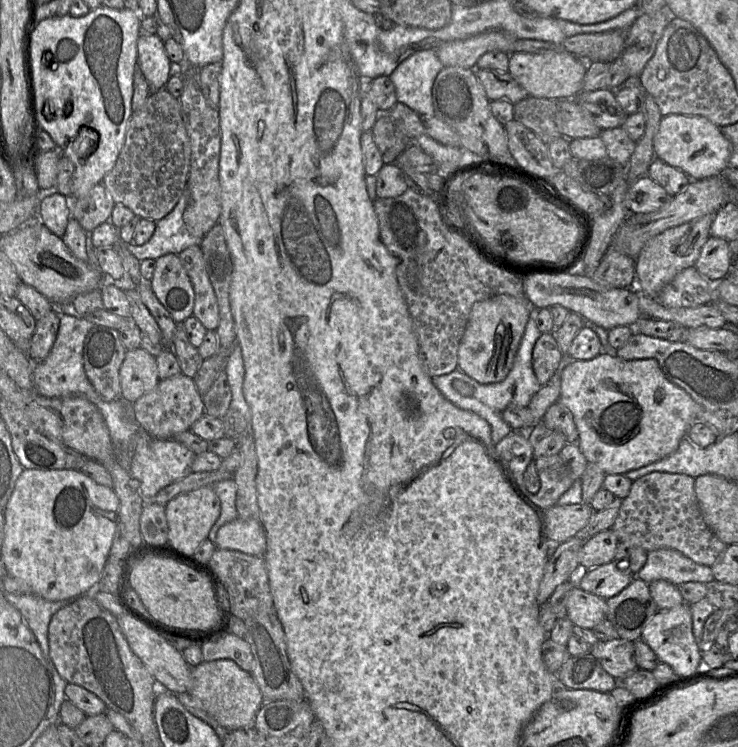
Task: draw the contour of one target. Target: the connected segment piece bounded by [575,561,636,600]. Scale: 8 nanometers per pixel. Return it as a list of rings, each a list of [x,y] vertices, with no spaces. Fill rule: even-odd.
[[[611,561],[581,572],[575,580],[584,591],[607,600],[619,594],[635,577],[628,571],[620,570],[617,564]]]

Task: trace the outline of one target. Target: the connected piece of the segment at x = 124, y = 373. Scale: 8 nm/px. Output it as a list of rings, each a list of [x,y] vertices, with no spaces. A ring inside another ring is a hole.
[[[142,348],[127,350],[119,379],[122,399],[126,403],[134,403],[160,381],[156,357]]]

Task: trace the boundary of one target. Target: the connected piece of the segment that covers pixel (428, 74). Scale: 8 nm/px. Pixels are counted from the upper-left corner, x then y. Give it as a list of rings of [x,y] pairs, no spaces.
[[[435,49],[419,50],[410,55],[389,75],[397,102],[423,116],[435,117],[432,86],[443,68]]]

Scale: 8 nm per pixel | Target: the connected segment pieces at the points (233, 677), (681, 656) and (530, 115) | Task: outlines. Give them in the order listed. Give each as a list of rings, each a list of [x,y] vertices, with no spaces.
[[[229,659],[204,661],[191,668],[190,693],[209,716],[229,731],[253,726],[256,714],[263,704],[263,695],[251,673]]]
[[[685,602],[670,610],[658,610],[643,629],[640,639],[653,650],[658,661],[668,664],[677,676],[703,669],[702,646],[693,635],[690,605]]]
[[[527,97],[514,104],[514,119],[533,131],[545,144],[561,137],[555,117],[559,100]]]

